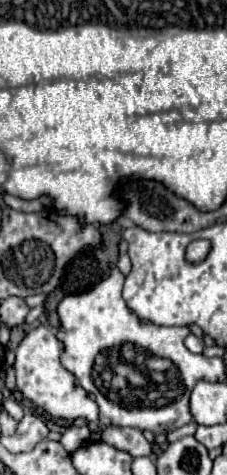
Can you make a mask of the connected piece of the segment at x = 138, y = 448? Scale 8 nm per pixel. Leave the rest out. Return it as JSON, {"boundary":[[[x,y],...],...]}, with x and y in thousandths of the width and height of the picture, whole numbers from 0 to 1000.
{"boundary":[[[449,897],[441,909],[405,909],[396,926],[449,926],[493,935],[520,947],[573,952],[590,964],[670,960],[670,935],[634,922],[608,901],[537,901],[537,897]]]}

